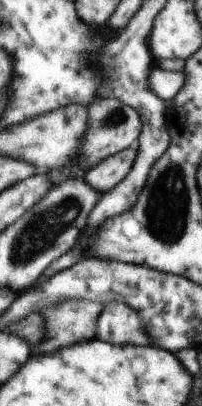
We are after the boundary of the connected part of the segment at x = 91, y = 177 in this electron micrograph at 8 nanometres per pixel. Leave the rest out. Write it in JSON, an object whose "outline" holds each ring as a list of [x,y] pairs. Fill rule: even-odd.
{"outline":[[[133,149],[121,151],[87,170],[83,178],[91,188],[103,195],[103,191],[113,189],[131,171],[133,161],[135,161]]]}

